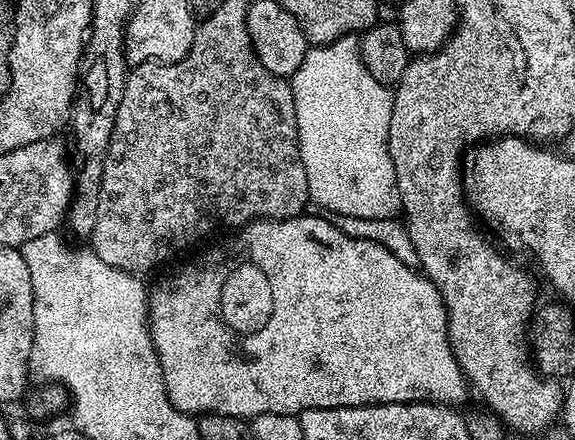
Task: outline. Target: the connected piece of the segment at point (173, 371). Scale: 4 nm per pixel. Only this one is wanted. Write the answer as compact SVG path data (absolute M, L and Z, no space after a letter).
M327 216L287 217L281 221L251 221L235 230L233 241L216 249L204 265L192 265L168 277L148 294L148 330L162 367L166 395L178 411L189 415L217 413L251 419L258 415L299 415L307 409L349 409L359 405L393 405L407 401L434 401L438 405L459 406L470 386L454 359L448 338L448 312L438 287L419 268L412 268L392 255L372 238L340 231Z

